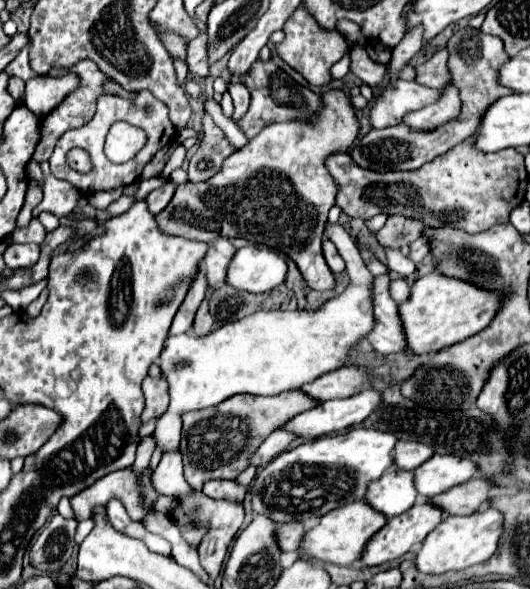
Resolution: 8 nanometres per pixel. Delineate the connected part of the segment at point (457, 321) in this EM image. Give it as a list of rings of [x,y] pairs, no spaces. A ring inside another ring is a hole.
[[[430,272],[416,280],[412,286],[410,300],[400,304],[400,316],[404,324],[404,334],[408,340],[408,354],[428,354],[438,352],[446,346],[458,344],[476,332],[484,330],[492,318],[500,312],[500,306],[508,298],[508,290],[482,290],[464,280],[448,278],[440,272]]]

